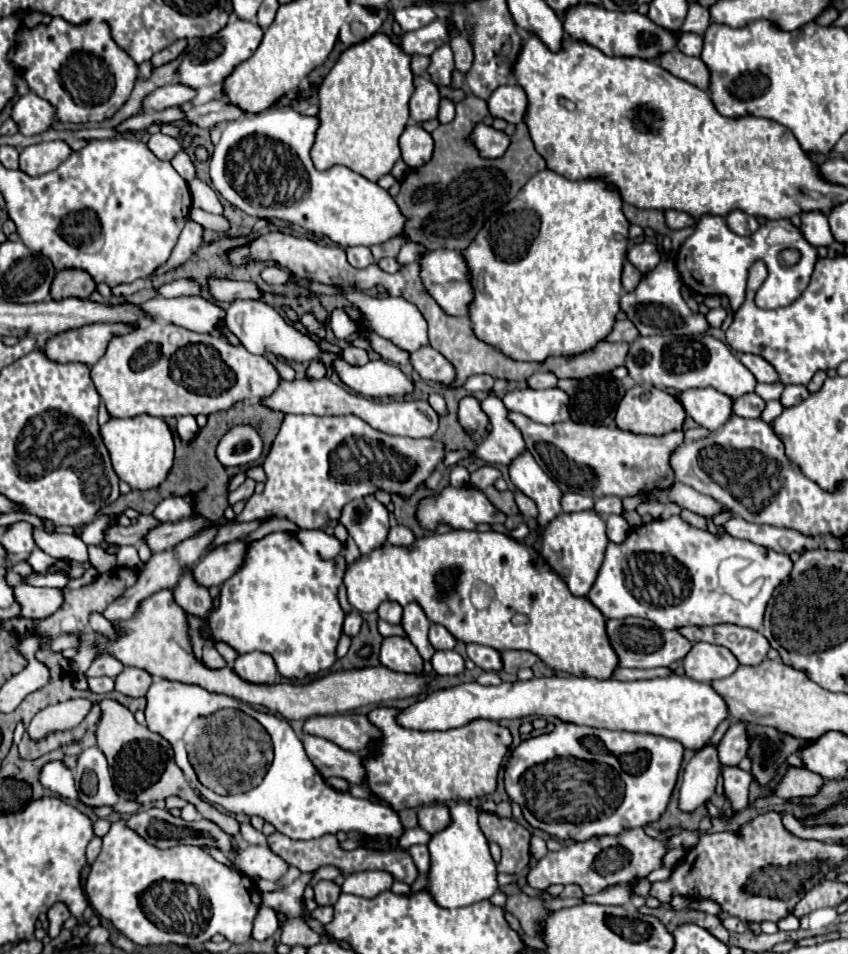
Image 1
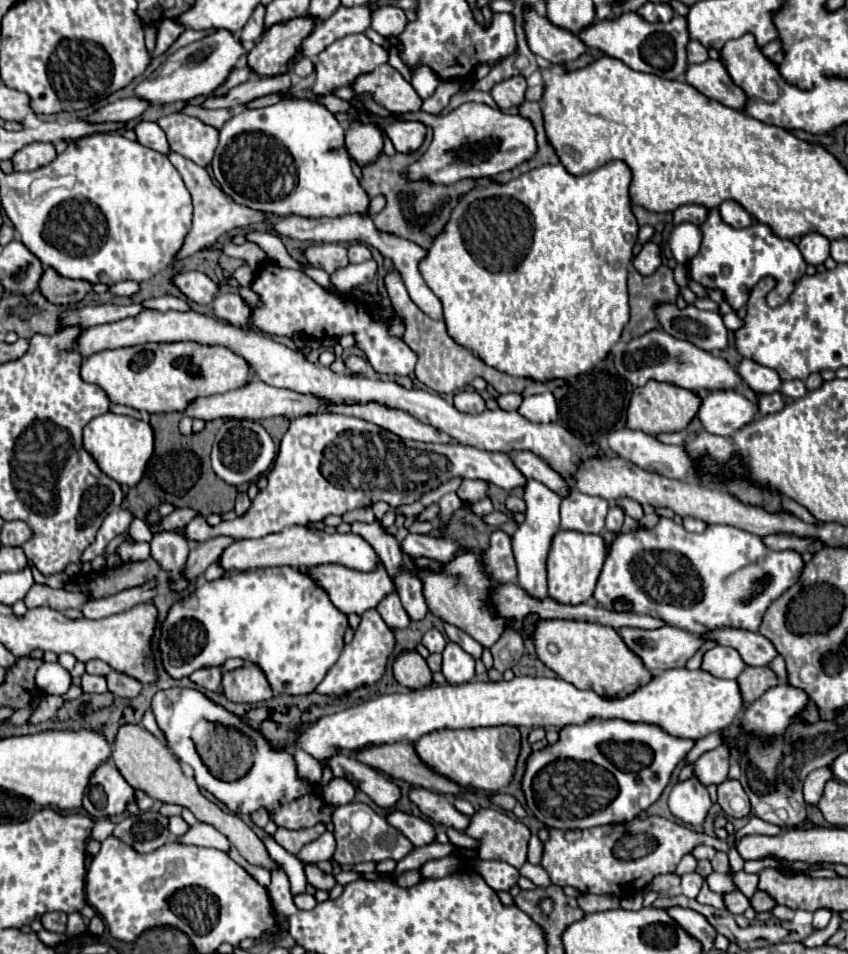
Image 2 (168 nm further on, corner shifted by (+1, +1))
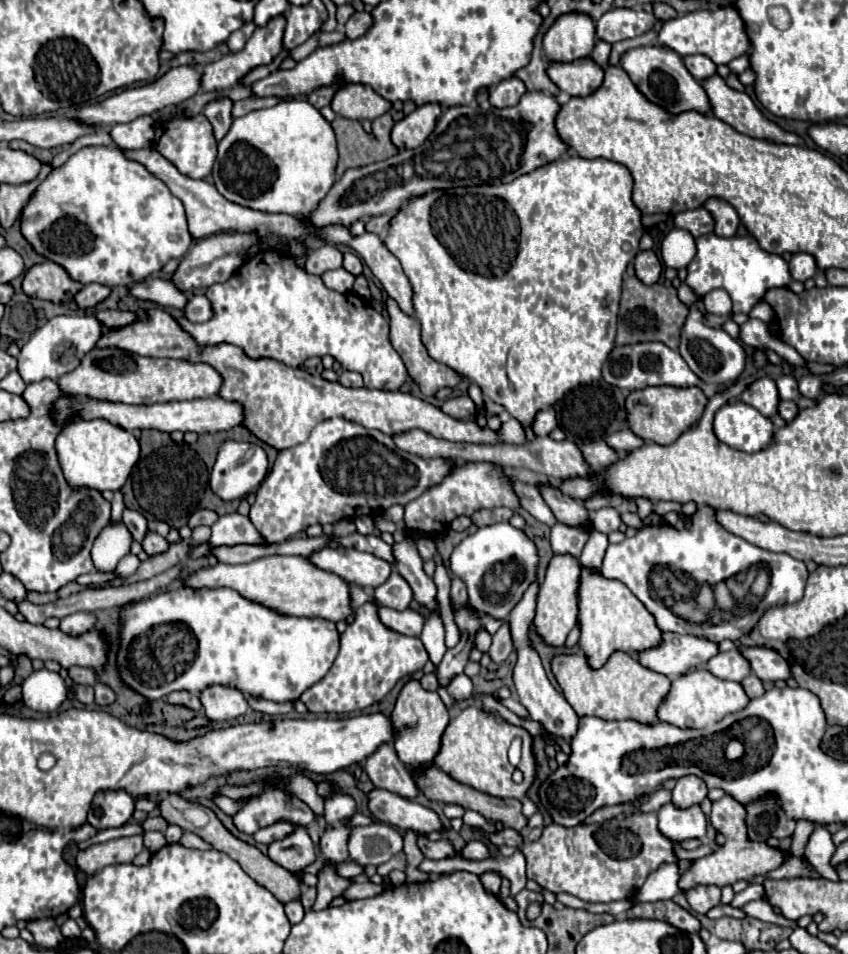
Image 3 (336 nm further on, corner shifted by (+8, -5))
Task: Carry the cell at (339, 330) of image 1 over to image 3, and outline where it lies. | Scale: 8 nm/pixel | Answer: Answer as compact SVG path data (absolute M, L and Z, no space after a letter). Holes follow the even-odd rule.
M302 241L288 243L288 253L278 251L258 251L252 255L226 283L216 283L208 287L206 297L214 307L214 317L206 323L190 323L180 321L182 329L186 329L198 345L206 343L234 343L246 351L248 357L270 357L286 363L288 367L298 367L308 357L324 357L330 353L344 369L358 371L364 377L364 387L368 389L388 389L396 391L406 381L408 371L404 361L394 351L388 339L388 321L372 307L366 299L360 299L354 293L336 293L324 287L322 279L316 275L308 275L306 271L294 265L292 253L306 251Z

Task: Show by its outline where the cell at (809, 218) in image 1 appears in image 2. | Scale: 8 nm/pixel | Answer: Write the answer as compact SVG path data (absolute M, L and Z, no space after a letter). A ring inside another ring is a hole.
M809 233L801 237L799 241L799 251L809 265L823 265L825 259L829 257L829 241L825 237L819 237L819 233Z

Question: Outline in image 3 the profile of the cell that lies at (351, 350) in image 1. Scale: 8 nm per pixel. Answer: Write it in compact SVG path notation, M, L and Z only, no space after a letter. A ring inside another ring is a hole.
M342 371L340 383L344 387L362 387L362 375L356 371Z

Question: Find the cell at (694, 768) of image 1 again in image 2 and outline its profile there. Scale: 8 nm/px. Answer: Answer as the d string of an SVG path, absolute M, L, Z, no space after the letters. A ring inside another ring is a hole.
M695 777L677 783L669 795L669 811L687 825L701 825L707 817L707 811L711 807L709 793Z

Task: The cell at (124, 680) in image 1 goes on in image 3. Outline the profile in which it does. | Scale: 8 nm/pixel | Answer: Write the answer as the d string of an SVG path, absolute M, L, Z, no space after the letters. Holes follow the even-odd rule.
M98 681L94 685L94 689L96 689L96 703L98 705L110 705L110 703L116 701L116 693L108 685L104 685L104 683Z

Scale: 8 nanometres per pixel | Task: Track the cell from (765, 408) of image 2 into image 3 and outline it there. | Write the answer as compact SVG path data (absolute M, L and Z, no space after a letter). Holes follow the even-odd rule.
M780 401L780 403L778 403L778 415L780 415L784 421L790 421L796 413L798 413L798 405L796 405L794 401Z

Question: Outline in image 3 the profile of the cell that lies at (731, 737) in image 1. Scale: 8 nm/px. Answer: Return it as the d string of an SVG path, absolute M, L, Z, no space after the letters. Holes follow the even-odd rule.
M696 775L680 777L676 781L676 787L672 789L672 801L682 809L700 803L706 795L708 795L708 787L702 779L696 779Z

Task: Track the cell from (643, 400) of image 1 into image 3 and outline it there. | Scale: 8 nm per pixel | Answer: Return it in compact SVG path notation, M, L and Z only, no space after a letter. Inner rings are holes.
M646 387L632 391L626 397L626 413L628 413L628 425L632 433L642 437L644 441L654 441L660 445L670 445L674 443L684 429L692 427L700 417L706 407L706 397L702 389L698 387L686 387L686 389L676 389L676 387Z

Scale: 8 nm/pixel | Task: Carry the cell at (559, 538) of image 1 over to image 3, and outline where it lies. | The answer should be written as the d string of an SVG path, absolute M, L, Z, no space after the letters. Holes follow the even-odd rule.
M554 555L548 563L544 581L538 593L534 627L550 645L564 645L568 633L576 625L578 619L578 603L580 603L580 561L574 555Z

